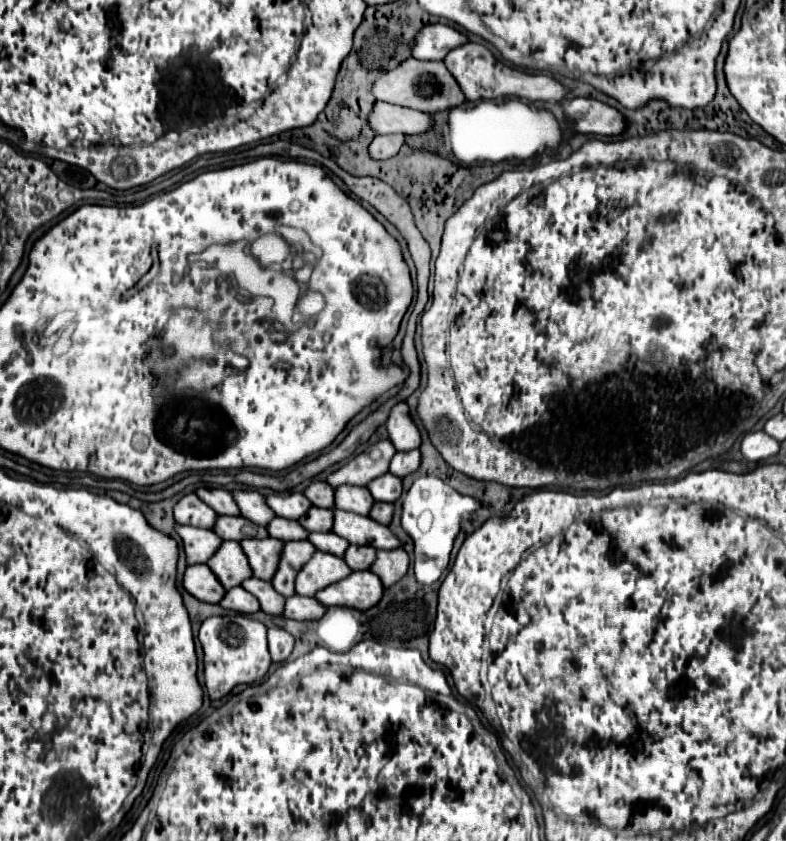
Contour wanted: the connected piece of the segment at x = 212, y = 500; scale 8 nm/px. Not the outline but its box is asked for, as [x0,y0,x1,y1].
[197,489,239,515]

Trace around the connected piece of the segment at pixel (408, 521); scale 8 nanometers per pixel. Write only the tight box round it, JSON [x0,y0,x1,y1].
[401,475,479,585]

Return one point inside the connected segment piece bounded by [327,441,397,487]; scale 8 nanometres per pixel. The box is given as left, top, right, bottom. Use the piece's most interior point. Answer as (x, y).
(370, 464)

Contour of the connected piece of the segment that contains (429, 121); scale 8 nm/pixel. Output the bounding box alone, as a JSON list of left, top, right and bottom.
[369,101,433,135]

